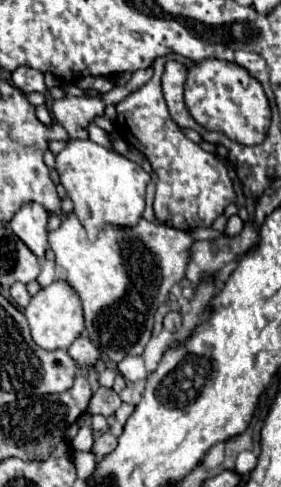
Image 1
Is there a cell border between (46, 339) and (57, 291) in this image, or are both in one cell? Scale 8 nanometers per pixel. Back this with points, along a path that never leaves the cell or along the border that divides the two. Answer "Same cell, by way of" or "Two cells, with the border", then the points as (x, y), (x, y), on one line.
Same cell, by way of (39, 337)

